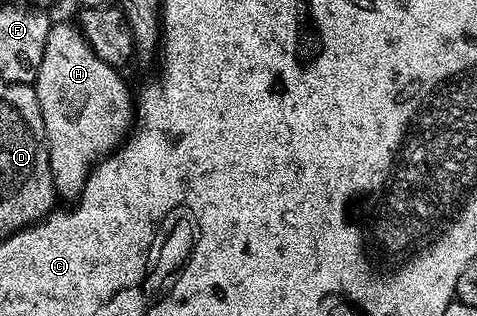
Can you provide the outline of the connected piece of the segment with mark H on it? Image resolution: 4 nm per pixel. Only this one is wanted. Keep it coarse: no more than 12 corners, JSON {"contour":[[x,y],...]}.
{"contour":[[75,25],[34,81],[52,183],[75,199],[134,126],[134,94]]}

